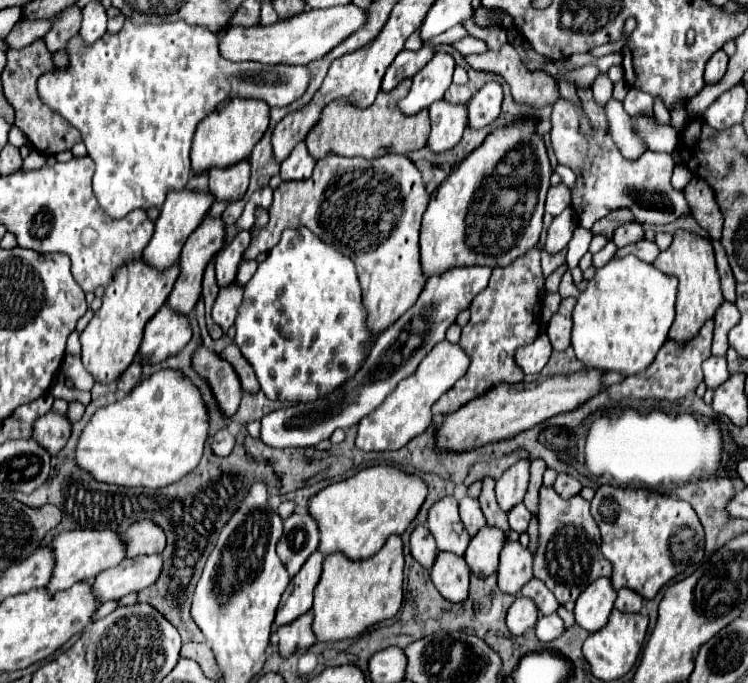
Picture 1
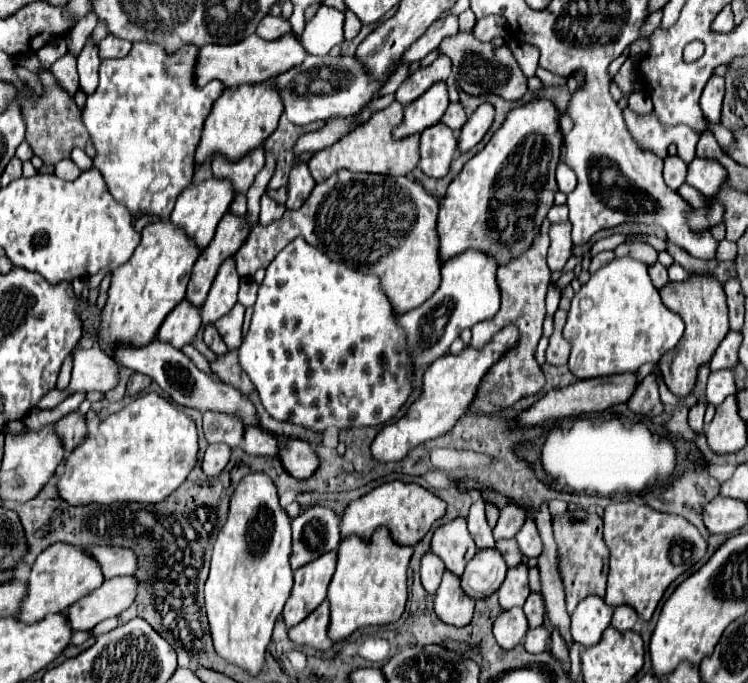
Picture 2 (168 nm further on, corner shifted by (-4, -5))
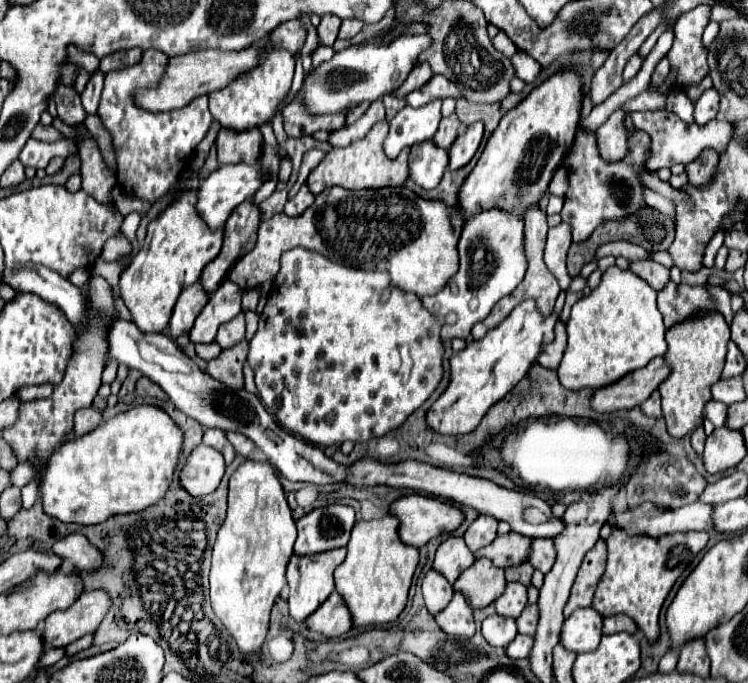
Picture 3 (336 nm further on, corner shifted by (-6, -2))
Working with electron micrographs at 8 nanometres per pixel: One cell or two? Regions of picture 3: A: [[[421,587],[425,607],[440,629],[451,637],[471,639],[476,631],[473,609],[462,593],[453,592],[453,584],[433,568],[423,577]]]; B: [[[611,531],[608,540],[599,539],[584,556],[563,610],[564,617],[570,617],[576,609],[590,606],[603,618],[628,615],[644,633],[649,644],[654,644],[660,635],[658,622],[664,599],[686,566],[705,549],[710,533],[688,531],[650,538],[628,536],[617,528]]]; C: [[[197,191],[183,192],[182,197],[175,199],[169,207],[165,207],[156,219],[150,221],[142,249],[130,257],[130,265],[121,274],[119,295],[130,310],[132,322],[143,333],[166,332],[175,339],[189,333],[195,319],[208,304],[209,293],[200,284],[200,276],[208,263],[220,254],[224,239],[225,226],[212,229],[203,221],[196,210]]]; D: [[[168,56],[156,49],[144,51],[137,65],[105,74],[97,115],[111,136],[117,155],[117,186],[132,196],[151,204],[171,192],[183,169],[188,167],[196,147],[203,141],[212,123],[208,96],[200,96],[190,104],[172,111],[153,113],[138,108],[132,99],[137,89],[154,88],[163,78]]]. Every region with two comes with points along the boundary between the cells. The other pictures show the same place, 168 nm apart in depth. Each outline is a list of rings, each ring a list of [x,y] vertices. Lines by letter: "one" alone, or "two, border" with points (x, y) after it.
A: two, border (453, 592), (448, 603), (434, 616)
B: two, border (605, 541), (605, 566), (595, 586), (591, 605)
C: two, border (198, 282), (194, 281), (188, 285), (177, 297), (171, 310), (167, 331)
D: one

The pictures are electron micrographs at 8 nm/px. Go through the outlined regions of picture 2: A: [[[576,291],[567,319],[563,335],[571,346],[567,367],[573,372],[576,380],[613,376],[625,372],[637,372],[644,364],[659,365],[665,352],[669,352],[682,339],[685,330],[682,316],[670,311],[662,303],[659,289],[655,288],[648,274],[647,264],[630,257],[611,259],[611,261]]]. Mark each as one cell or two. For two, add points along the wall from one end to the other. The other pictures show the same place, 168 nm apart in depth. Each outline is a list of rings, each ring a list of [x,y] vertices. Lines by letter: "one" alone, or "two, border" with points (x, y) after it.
A: one

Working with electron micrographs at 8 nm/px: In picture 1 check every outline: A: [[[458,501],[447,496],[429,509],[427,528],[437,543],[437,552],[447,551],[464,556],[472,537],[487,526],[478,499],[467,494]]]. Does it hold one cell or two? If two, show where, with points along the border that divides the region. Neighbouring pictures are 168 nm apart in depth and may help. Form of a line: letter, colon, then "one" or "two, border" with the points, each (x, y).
A: two, border (459, 501), (459, 519), (471, 537)

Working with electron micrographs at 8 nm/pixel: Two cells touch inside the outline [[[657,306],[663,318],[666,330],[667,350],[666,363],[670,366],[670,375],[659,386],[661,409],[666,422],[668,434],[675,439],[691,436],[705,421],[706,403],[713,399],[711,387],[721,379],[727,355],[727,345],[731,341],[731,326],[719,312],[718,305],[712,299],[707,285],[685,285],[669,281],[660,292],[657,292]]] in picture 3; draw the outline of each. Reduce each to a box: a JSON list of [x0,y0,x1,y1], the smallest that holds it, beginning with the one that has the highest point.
[[657,280,720,330],[657,312,731,439]]

